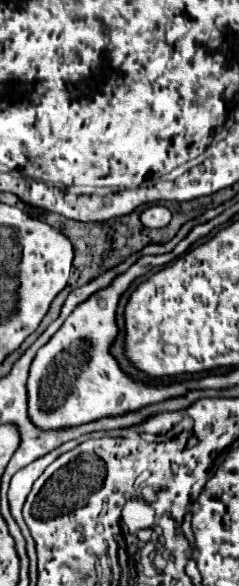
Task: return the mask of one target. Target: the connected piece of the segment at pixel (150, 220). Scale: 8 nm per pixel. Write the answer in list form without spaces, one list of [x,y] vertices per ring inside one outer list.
[[[152,205],[140,213],[140,221],[150,229],[160,229],[170,223],[170,211],[162,205]]]

